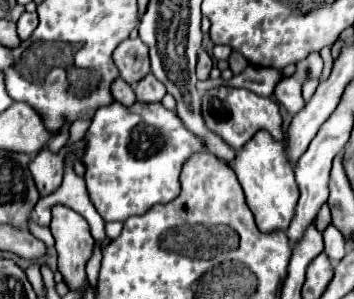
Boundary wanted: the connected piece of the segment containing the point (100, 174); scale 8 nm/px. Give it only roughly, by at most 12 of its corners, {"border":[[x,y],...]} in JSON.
{"border":[[160,102],[98,108],[86,188],[104,222],[180,192],[204,152]]}

